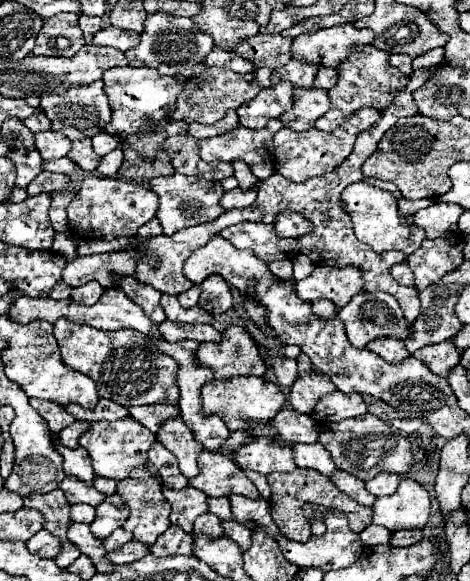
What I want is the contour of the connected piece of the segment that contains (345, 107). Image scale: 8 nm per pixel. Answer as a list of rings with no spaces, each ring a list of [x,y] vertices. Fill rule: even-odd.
[[[371,46],[371,48],[355,48],[355,56],[351,56],[351,60],[345,60],[343,64],[339,64],[339,80],[329,90],[331,110],[327,114],[323,114],[315,122],[317,130],[333,132],[335,128],[343,126],[363,106],[373,106],[375,110],[383,112],[393,102],[395,94],[401,92],[403,88],[407,88],[409,78],[403,76],[403,72],[399,68],[389,66],[387,56],[389,56],[387,52],[383,52],[383,50],[375,48],[375,46]]]

